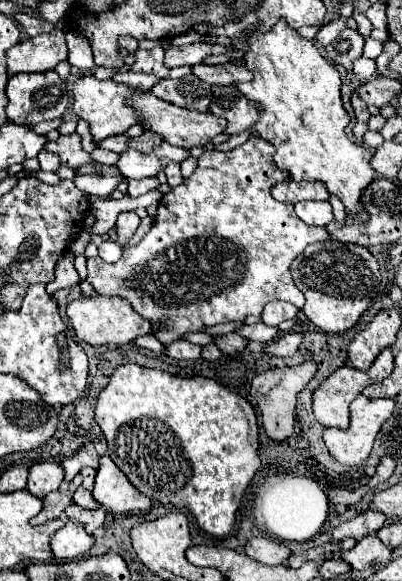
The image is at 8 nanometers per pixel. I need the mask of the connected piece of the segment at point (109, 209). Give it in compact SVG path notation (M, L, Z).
M155 189L155 191L149 191L141 197L129 197L129 195L123 195L121 199L99 199L97 203L91 203L89 211L91 215L97 217L97 222L93 225L92 232L94 234L103 235L106 234L117 221L117 215L123 213L123 211L135 211L139 207L149 207L153 203L159 203L163 195Z

